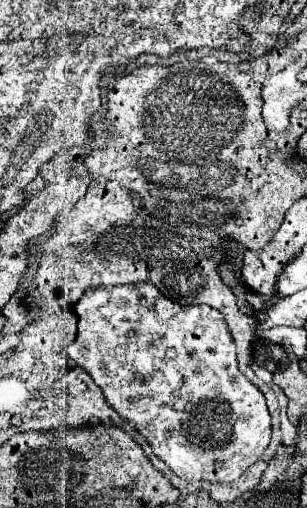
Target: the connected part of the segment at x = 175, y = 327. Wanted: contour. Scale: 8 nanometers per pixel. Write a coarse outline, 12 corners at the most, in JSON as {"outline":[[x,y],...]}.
{"outline":[[86,289],[66,353],[184,481],[270,443],[220,311]]}

